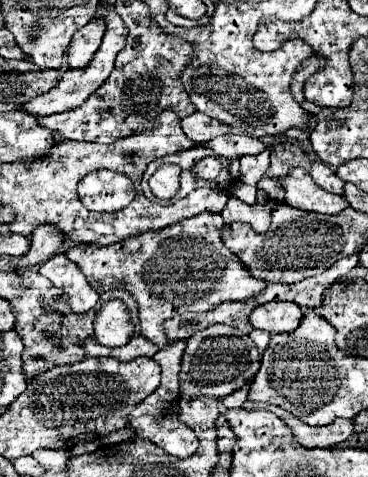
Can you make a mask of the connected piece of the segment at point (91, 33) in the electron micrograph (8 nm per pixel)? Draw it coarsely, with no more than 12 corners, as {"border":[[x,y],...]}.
{"border":[[90,20],[68,46],[68,66],[88,66],[104,36],[104,22]]}

